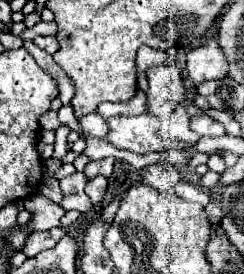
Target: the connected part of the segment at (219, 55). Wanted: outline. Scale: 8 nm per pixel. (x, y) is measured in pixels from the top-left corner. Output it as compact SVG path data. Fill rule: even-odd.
M208 39L200 47L196 47L188 53L186 71L188 71L190 81L194 85L200 85L204 81L224 79L226 71L228 71L226 63L228 61L226 61L220 45L216 43L216 39Z

